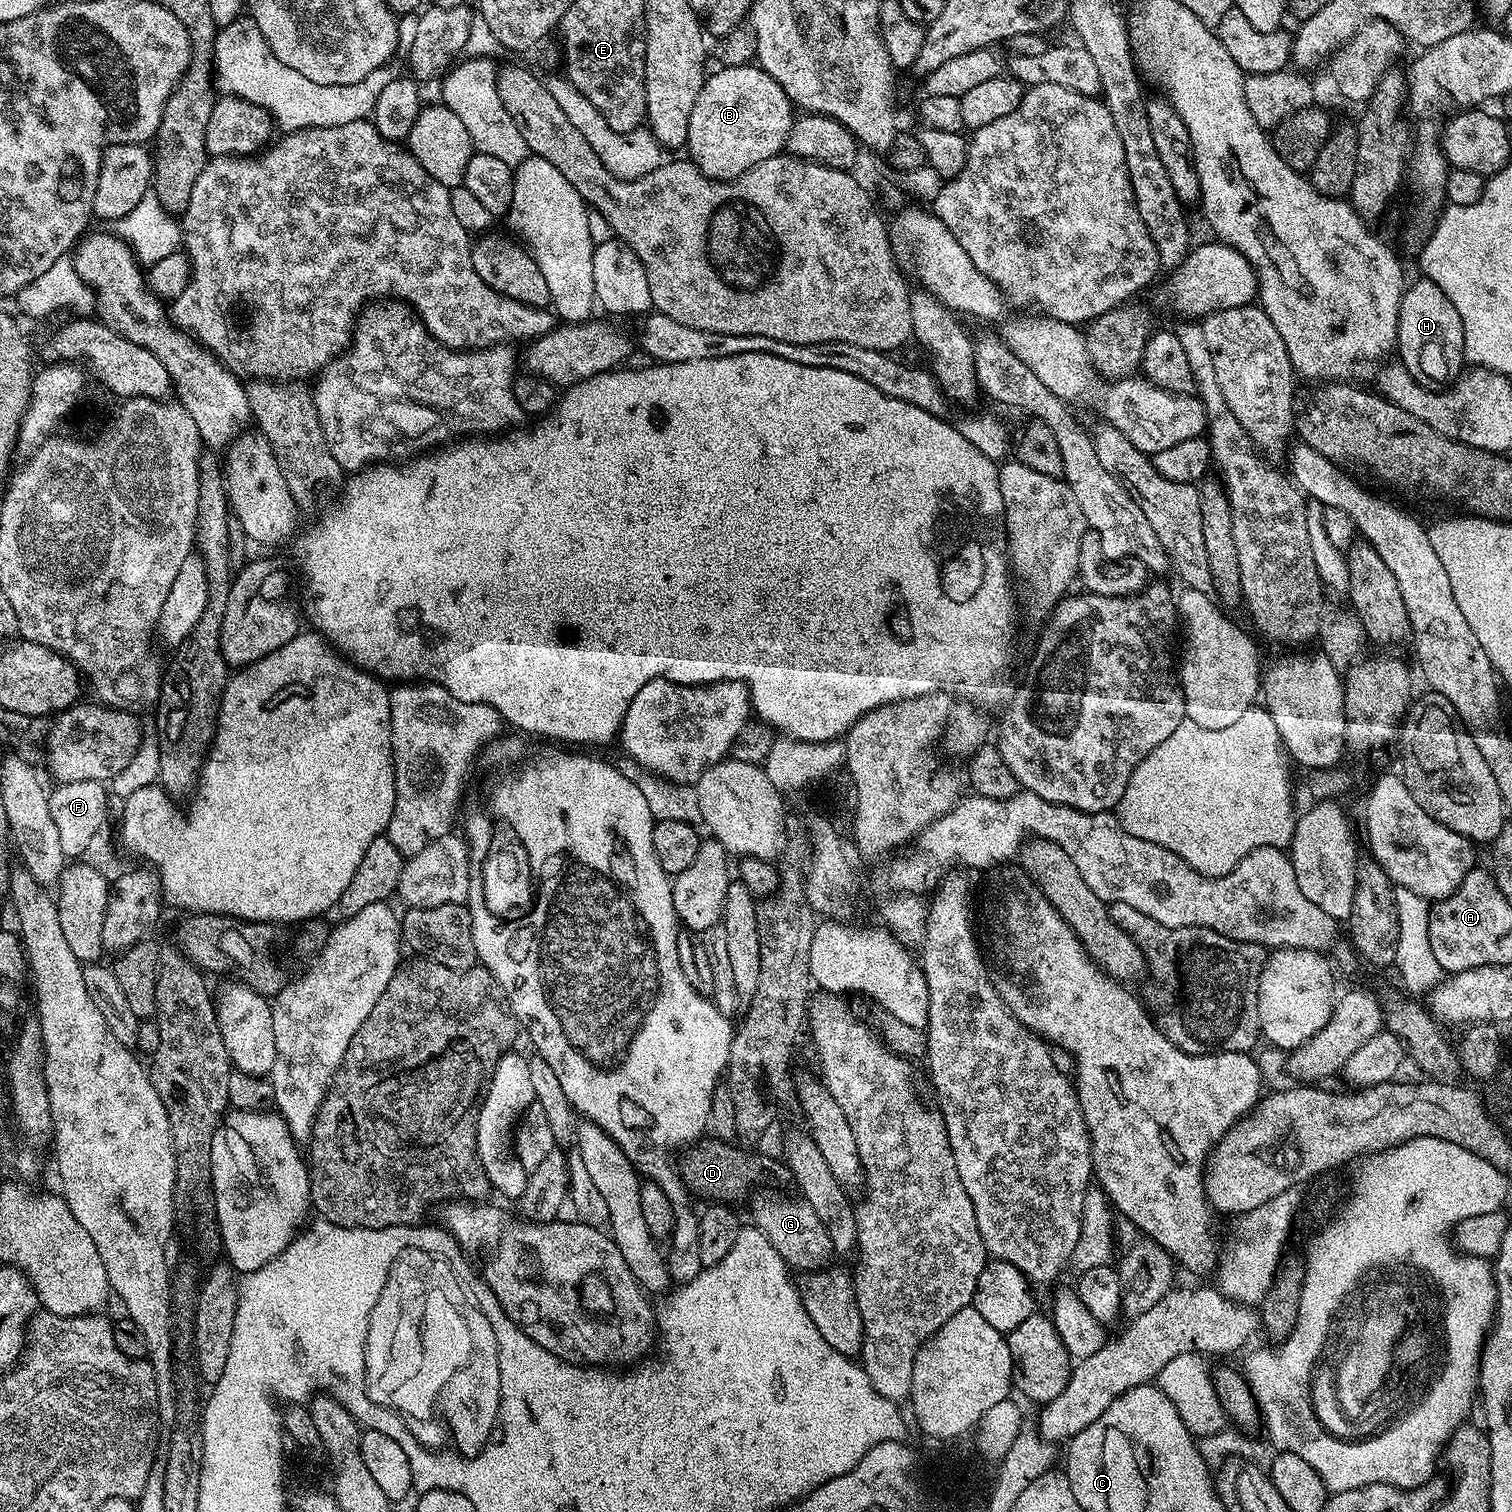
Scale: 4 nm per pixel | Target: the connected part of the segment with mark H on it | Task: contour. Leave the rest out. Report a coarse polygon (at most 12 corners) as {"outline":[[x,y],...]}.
{"outline":[[1432,280],[1405,287],[1399,363],[1425,386],[1465,367],[1462,318]]}

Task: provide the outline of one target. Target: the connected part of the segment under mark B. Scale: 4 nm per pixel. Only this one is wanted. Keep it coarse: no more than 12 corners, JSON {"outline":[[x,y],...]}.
{"outline":[[755,63],[720,66],[686,152],[737,180],[785,151],[794,105]]}

